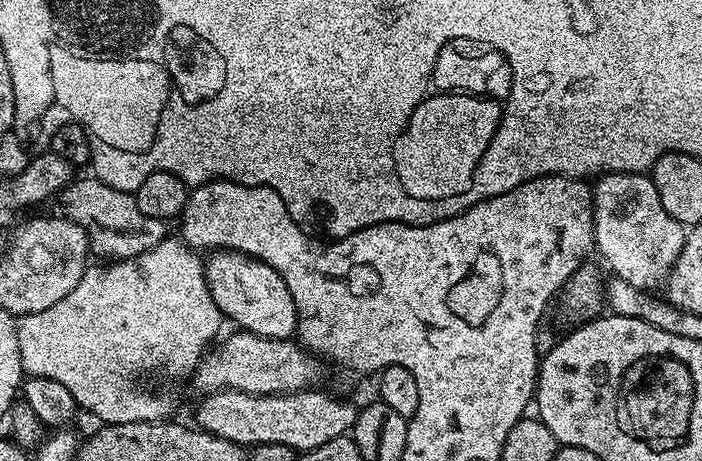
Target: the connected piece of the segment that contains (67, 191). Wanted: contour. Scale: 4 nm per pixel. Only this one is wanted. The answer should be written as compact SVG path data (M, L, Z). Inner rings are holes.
M73 179L63 191L58 200L64 203L63 215L88 235L88 242L93 253L96 252L105 261L129 260L162 242L166 238L165 221L158 218L146 218L142 210L138 210L135 195L122 190L114 190L114 186L106 186L101 180Z

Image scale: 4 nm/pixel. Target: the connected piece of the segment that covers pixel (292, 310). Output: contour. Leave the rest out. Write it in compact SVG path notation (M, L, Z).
M216 250L211 255L209 260L203 261L204 277L221 317L228 319L229 316L236 323L237 329L252 332L255 336L265 336L271 340L292 340L296 336L296 307L294 298L290 298L290 290L286 282L282 282L278 270L252 256L244 256L241 252Z

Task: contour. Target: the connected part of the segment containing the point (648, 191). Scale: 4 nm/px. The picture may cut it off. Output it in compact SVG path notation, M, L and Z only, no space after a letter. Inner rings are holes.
M604 172L600 180L594 184L592 193L592 217L594 218L595 251L600 252L602 259L608 263L608 272L622 278L636 288L656 290L668 278L668 271L674 266L678 254L682 254L682 246L686 235L685 225L679 224L662 206L662 198L658 198L658 190L654 186L651 175L638 172Z

